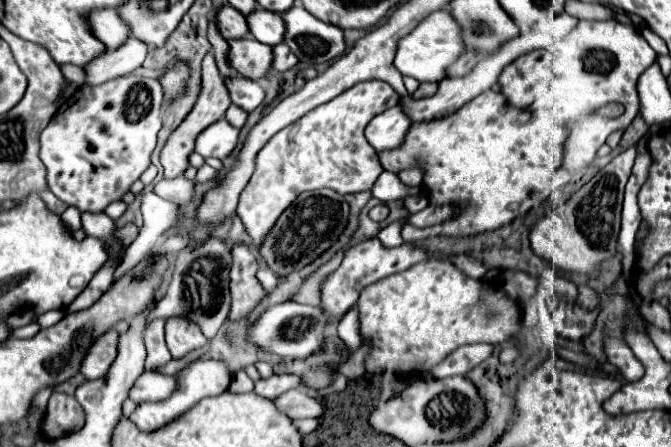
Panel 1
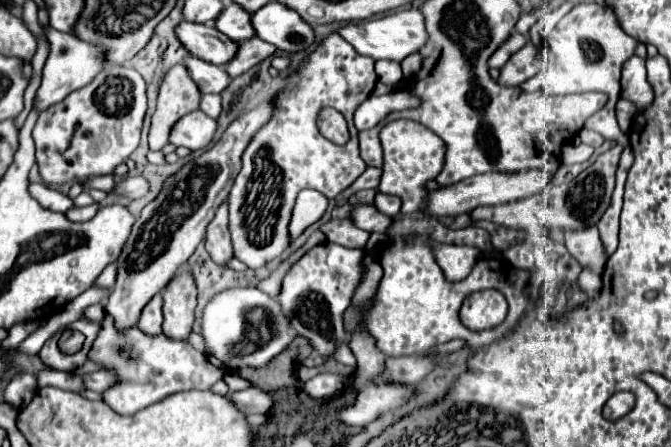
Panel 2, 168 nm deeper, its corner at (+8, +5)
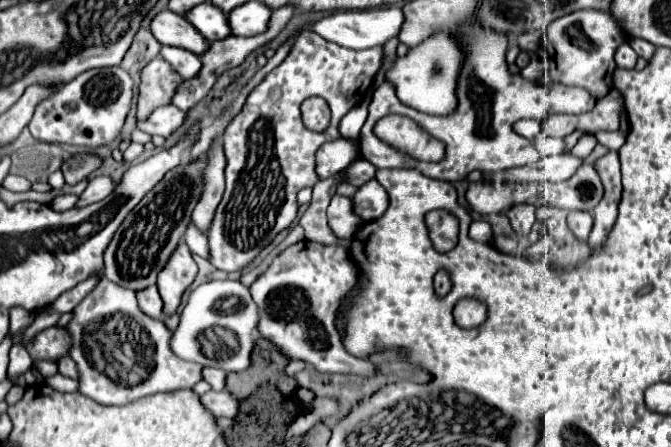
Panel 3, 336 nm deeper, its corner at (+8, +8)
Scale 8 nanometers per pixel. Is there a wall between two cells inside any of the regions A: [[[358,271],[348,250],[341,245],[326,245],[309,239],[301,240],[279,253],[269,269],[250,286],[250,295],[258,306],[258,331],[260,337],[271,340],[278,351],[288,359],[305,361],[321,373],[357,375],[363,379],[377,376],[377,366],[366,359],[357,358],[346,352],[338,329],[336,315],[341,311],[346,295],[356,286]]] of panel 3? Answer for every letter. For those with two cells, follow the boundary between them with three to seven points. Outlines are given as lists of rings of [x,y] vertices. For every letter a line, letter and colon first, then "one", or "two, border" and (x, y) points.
A: one

